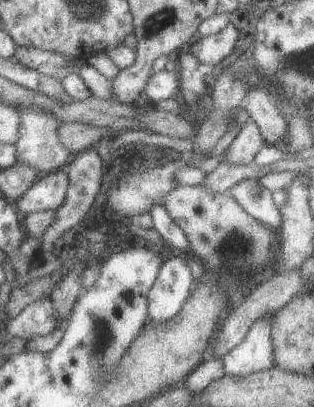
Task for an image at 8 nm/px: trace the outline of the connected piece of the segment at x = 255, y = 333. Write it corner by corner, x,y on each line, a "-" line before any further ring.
267,312
259,316
241,342
236,344
223,357
223,376
237,378
247,376
251,372
261,372
272,366
273,353
271,351
271,316
274,312

